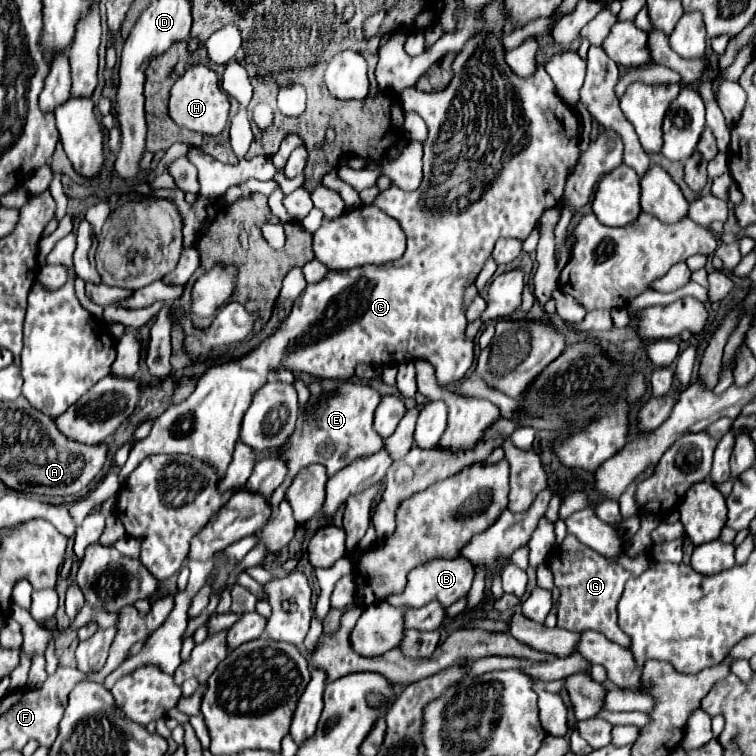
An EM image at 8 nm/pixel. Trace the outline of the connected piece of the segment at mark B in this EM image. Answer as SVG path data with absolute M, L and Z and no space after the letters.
M435 559L421 567L415 567L407 577L407 587L399 595L387 595L387 603L393 607L423 607L429 601L439 601L443 607L463 599L473 583L475 569L467 559Z

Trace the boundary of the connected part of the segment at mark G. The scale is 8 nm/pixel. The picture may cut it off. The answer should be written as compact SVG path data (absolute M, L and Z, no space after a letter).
M567 535L563 545L559 545L555 555L549 559L549 567L553 569L555 585L561 591L557 625L567 631L593 629L603 633L609 641L629 647L631 639L617 625L617 603L625 583L631 577L639 577L649 567L649 557L629 559L627 555L621 555L617 563L611 563L597 551L591 551L587 545L579 543L573 535Z

